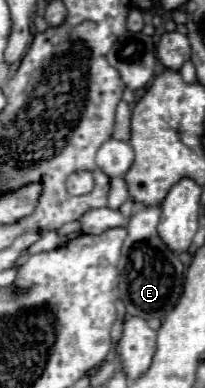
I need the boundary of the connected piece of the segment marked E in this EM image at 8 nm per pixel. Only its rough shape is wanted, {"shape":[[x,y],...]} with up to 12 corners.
{"shape":[[161,209],[127,225],[119,297],[127,315],[165,317],[183,265],[157,235]]}

